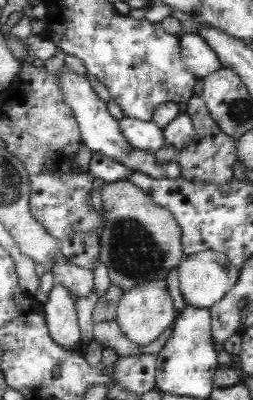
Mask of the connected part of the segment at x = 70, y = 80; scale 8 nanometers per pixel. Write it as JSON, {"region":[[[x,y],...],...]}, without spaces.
{"region":[[[64,68],[64,72],[60,74],[60,90],[63,92],[65,104],[71,108],[76,117],[77,125],[81,130],[82,143],[86,144],[90,150],[113,158],[132,173],[144,174],[154,179],[179,177],[180,167],[176,160],[158,164],[155,153],[133,149],[127,144],[127,140],[121,134],[119,121],[110,115],[107,104],[96,95],[87,76],[74,74],[68,68]]]}

